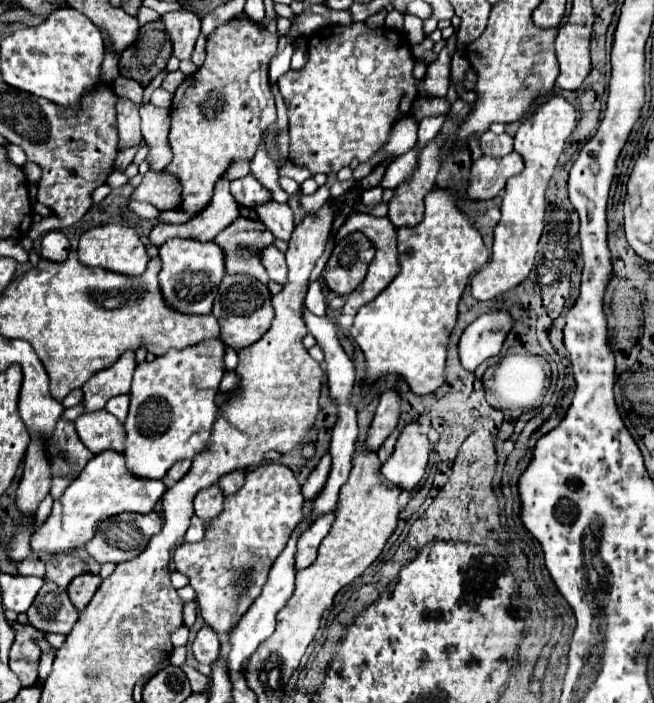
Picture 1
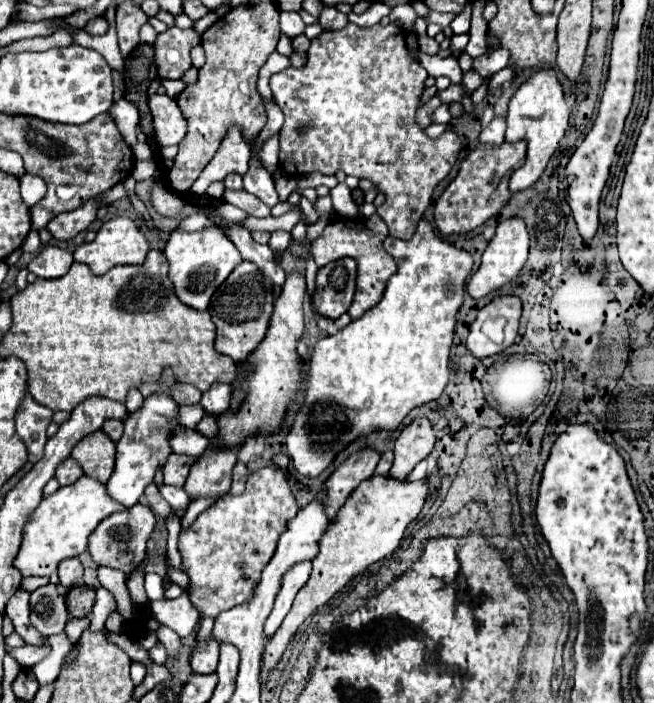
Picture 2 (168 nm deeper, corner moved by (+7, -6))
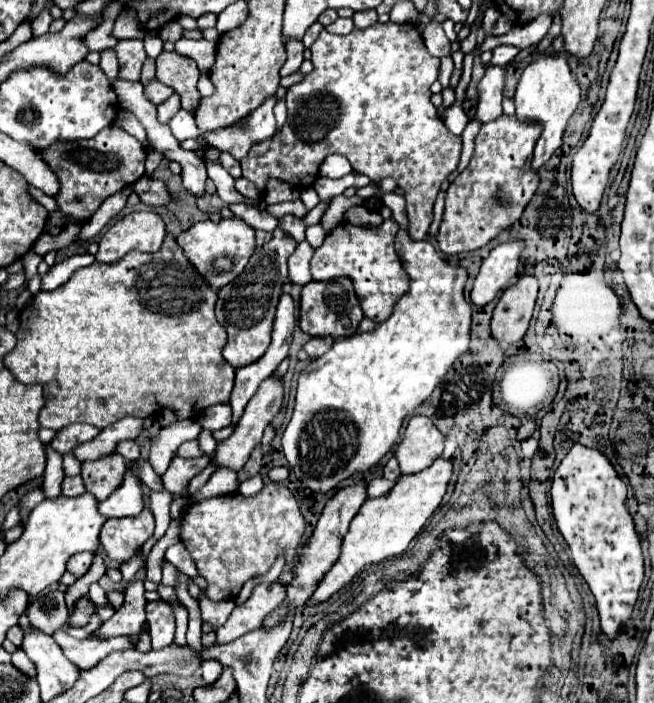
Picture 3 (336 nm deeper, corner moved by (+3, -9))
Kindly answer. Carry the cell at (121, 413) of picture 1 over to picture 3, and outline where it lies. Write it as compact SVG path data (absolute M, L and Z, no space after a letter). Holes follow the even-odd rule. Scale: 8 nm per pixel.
M121 441L117 453L123 455L125 459L139 459L139 445L135 441Z

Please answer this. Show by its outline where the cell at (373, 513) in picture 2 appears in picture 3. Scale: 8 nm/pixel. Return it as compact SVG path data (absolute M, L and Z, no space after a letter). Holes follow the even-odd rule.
M437 457L427 469L419 473L401 475L389 493L377 499L367 499L351 521L349 533L345 535L341 545L341 557L337 559L333 569L321 579L321 585L307 601L307 607L327 601L341 587L345 587L365 565L379 563L387 557L403 553L407 545L415 539L415 535L421 531L421 527L427 523L427 519L433 515L433 511L441 505L451 473L453 473L453 461Z

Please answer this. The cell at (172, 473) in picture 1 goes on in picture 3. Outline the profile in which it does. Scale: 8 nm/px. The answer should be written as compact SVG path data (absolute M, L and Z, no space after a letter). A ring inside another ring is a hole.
M175 457L169 465L169 469L165 471L163 479L163 487L171 493L171 495L179 495L187 483L205 469L205 465L209 463L209 457L195 457L195 459L183 459L183 457Z

